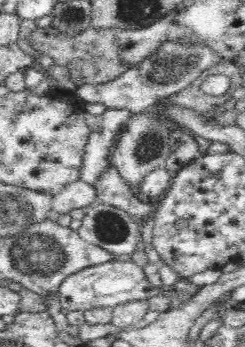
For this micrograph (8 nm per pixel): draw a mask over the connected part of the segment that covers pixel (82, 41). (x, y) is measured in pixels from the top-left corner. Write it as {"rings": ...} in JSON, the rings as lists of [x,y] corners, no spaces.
{"rings":[[[38,27],[28,34],[28,42],[40,54],[44,54],[54,60],[54,63],[66,67],[71,80],[76,85],[98,84],[114,80],[130,66],[120,63],[120,48],[116,44],[115,29],[90,27],[84,32],[66,34],[58,32],[50,27]]]}

